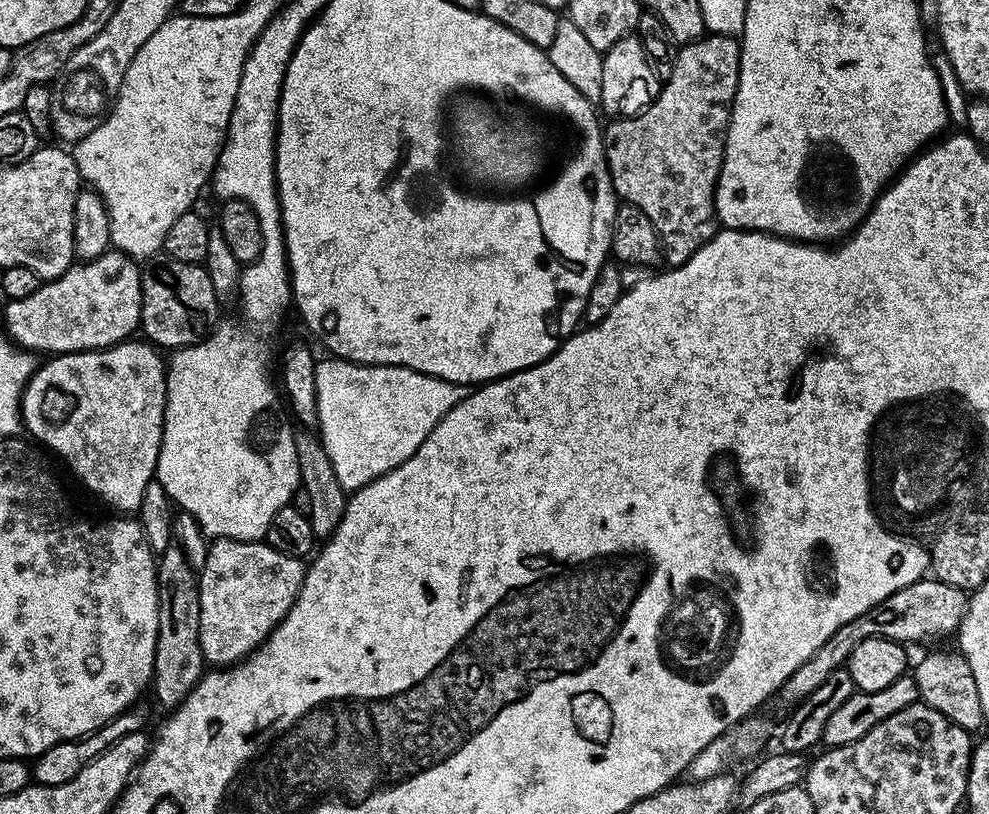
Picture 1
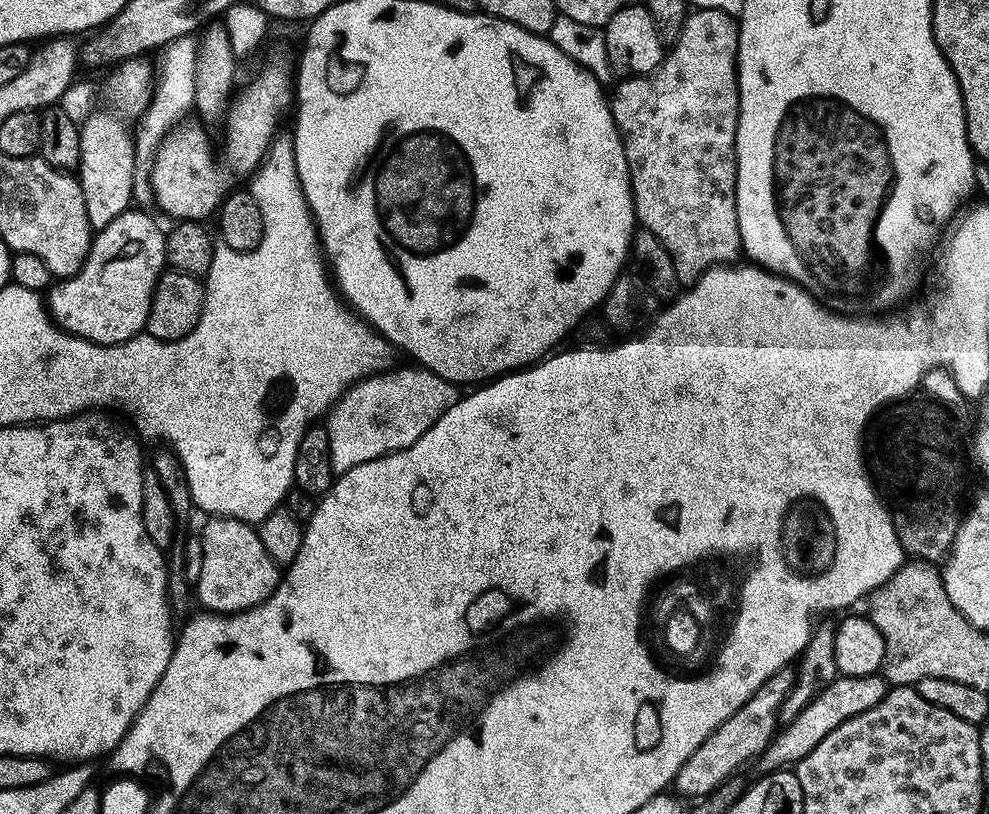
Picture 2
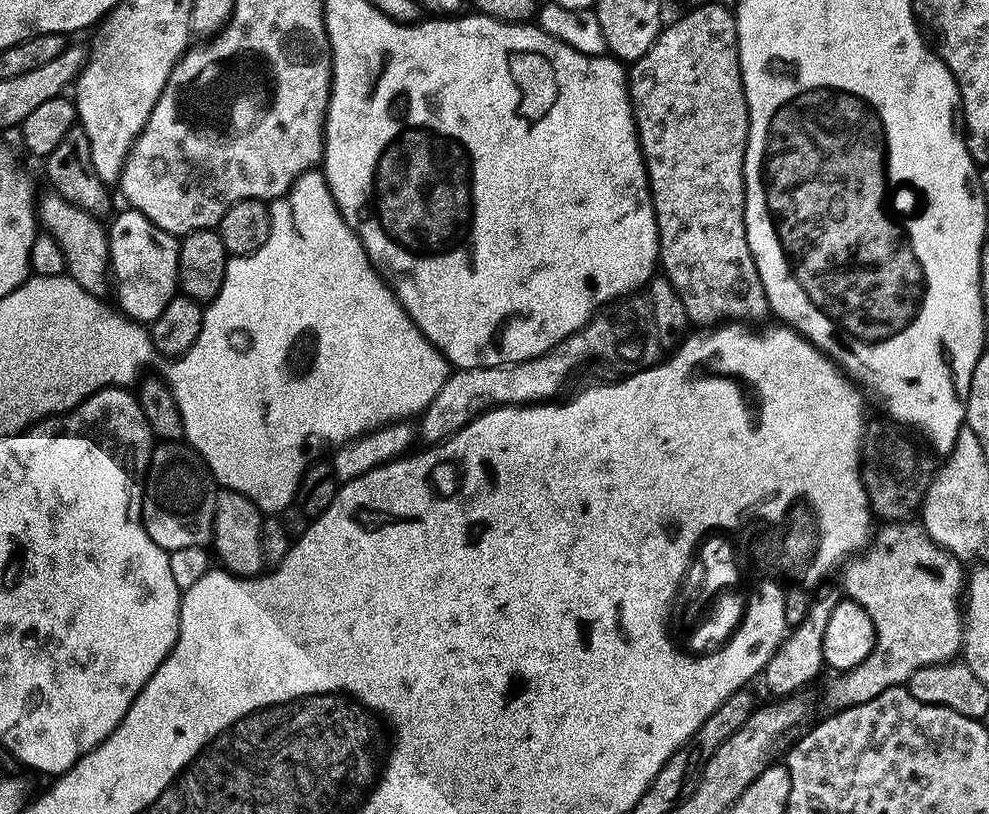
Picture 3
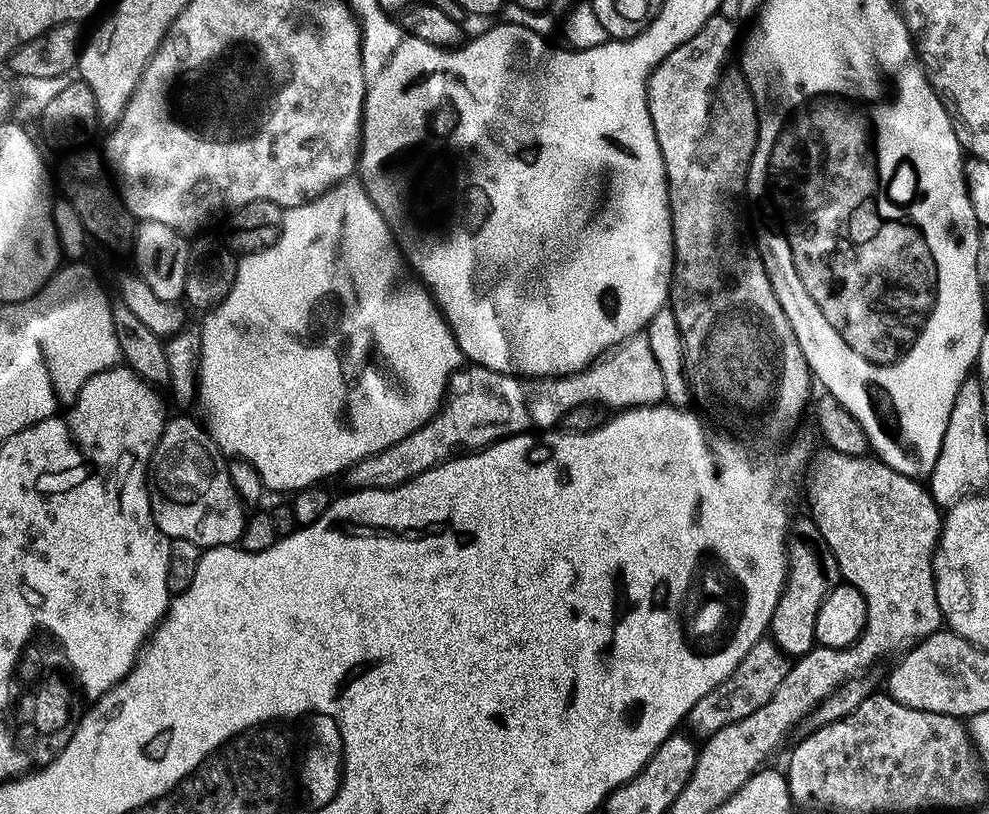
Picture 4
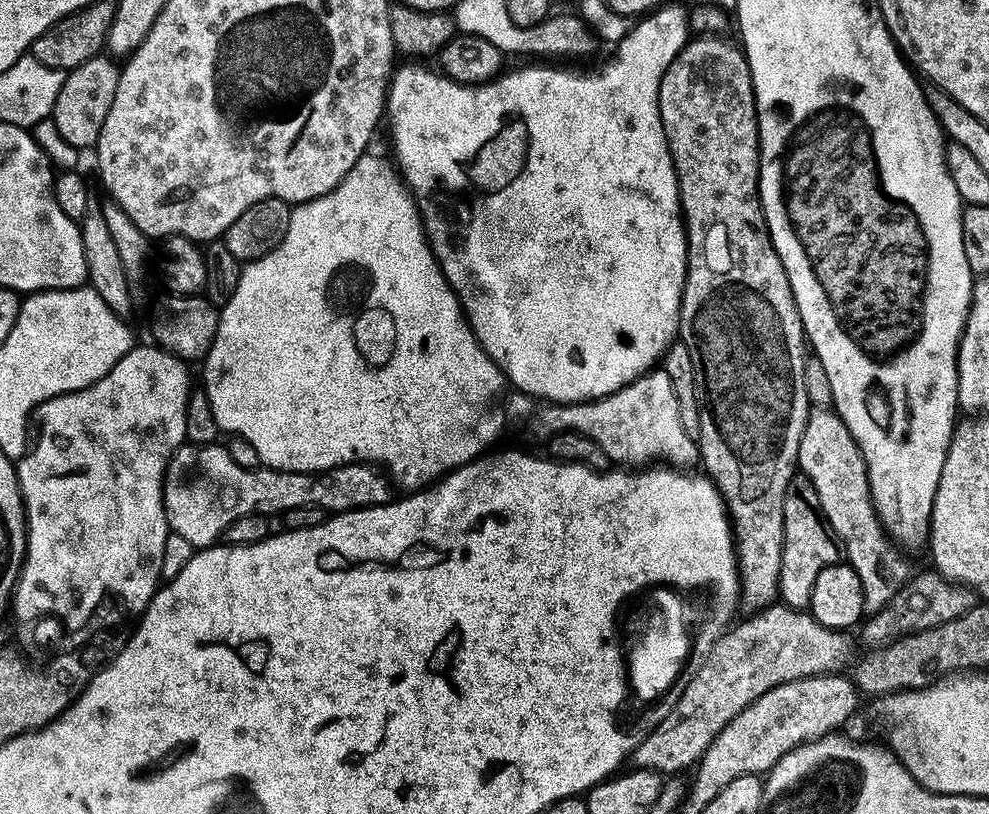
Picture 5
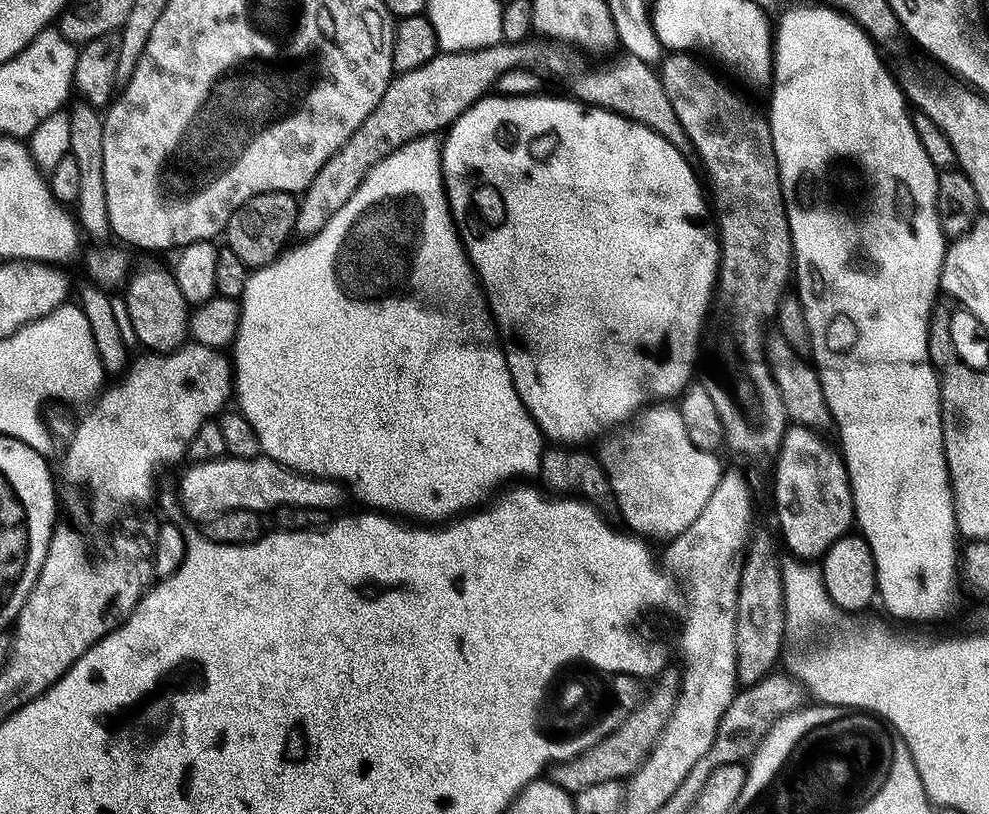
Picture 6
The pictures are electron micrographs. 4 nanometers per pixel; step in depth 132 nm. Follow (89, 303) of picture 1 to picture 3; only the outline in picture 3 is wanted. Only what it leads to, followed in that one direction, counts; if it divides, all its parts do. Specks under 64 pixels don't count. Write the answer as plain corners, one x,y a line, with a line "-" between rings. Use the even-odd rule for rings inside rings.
123,210
124,212
117,211
115,215
111,217
112,225
107,225
106,231
108,233
108,267
110,269
110,284
114,289
114,296
116,292
116,304
115,307
119,309
123,315
127,316
128,319
137,322
151,322
158,318
158,314
162,314
162,310
166,310
166,306
171,302
173,296
177,295
178,285
176,279
178,278
178,250
180,249
177,237
173,236
172,233
162,230
154,222
150,222
150,218
146,218
141,212
135,210

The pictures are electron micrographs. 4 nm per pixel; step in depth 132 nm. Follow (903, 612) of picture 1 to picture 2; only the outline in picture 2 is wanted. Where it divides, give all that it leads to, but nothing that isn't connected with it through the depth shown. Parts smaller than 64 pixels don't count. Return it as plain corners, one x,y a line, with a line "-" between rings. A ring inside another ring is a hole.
792,666
782,667
773,676
766,678
759,690
750,694
743,706
734,710
734,714
730,714
730,718
726,718
726,722
713,730
710,738
706,738
706,742
702,742
702,746
698,746
698,750
686,758
674,781
675,795
680,798
707,798
722,785
729,783
739,768
746,767
751,760
753,763
760,757
778,731
780,707
788,699
795,681
796,668

